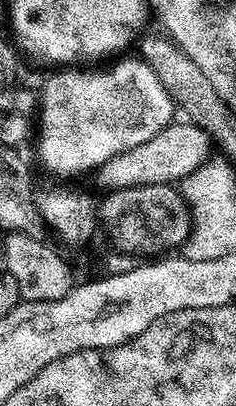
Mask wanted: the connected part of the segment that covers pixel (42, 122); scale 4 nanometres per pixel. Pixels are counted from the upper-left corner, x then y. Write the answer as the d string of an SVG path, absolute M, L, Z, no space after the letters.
M141 57L135 59L121 59L118 63L113 63L109 67L106 75L76 75L73 69L65 69L62 75L57 75L54 79L49 79L45 83L45 88L39 91L39 110L35 116L35 129L41 136L37 139L37 159L53 175L81 175L84 171L92 172L94 169L103 166L111 157L119 153L127 153L127 149L135 149L135 145L143 145L143 141L151 141L155 133L159 133L168 125L174 122L175 106L172 97L164 88L163 81L156 75L155 70Z

